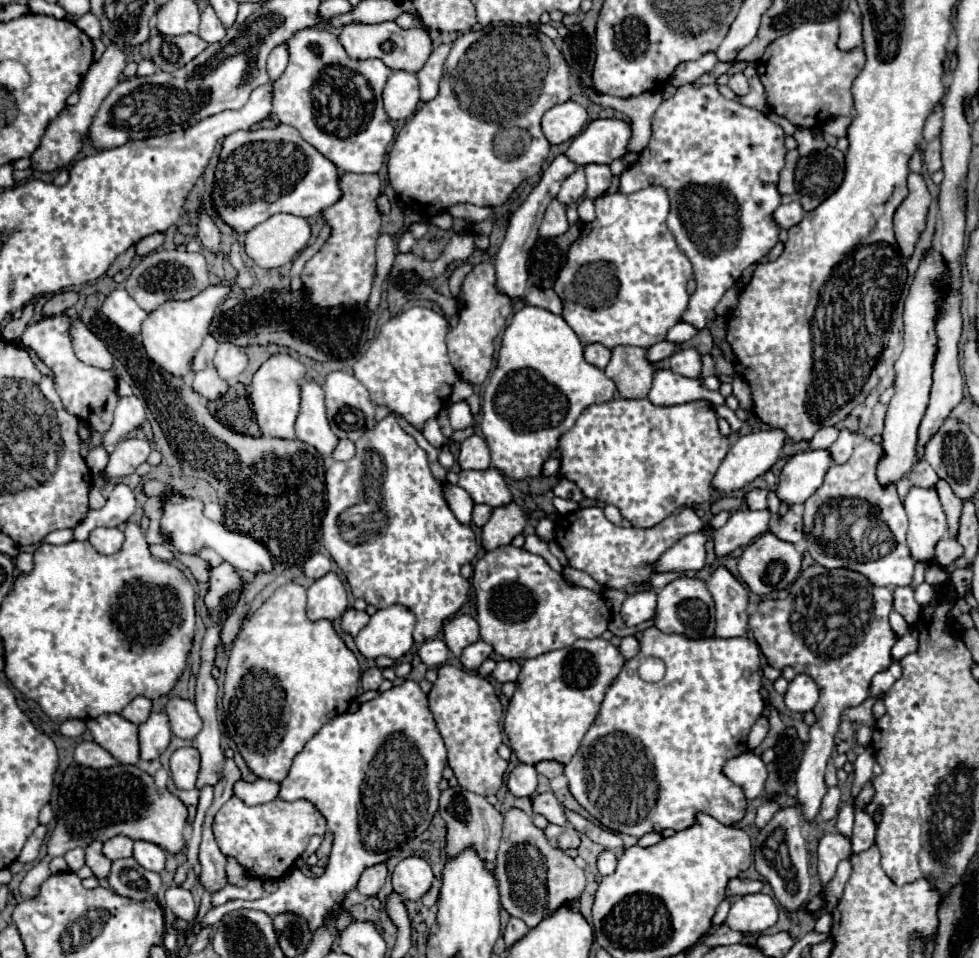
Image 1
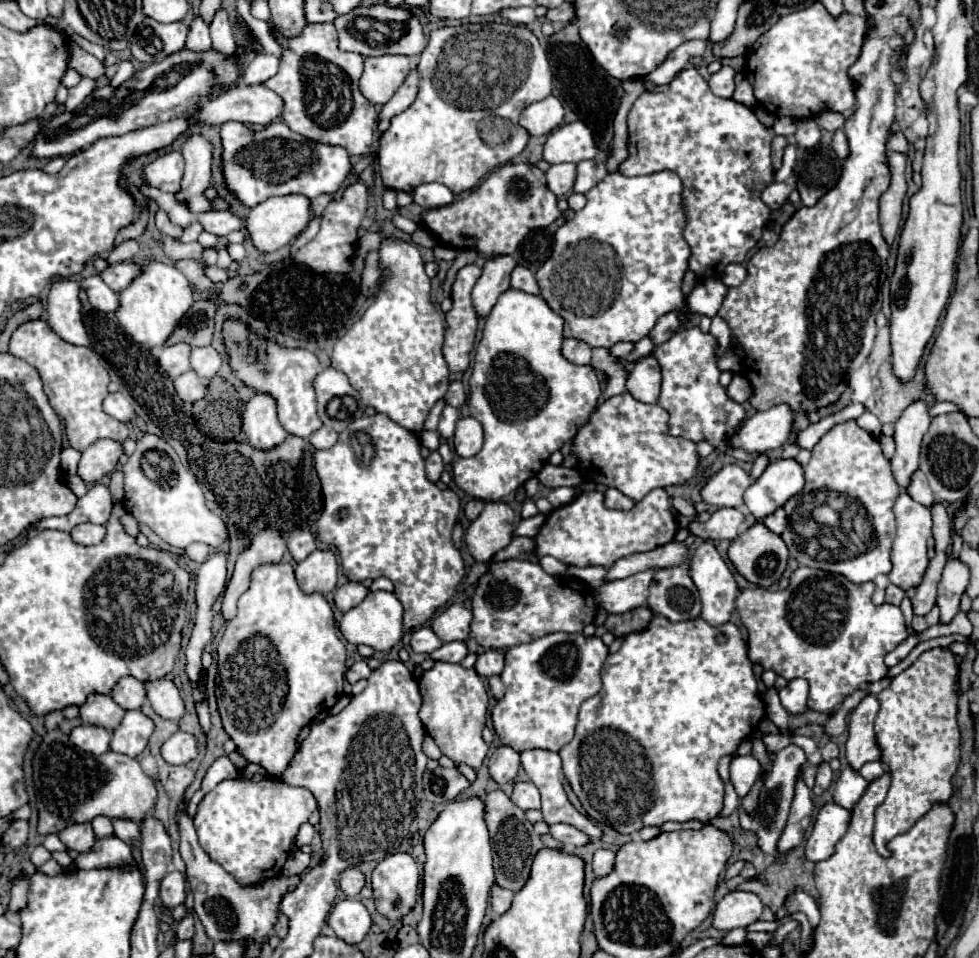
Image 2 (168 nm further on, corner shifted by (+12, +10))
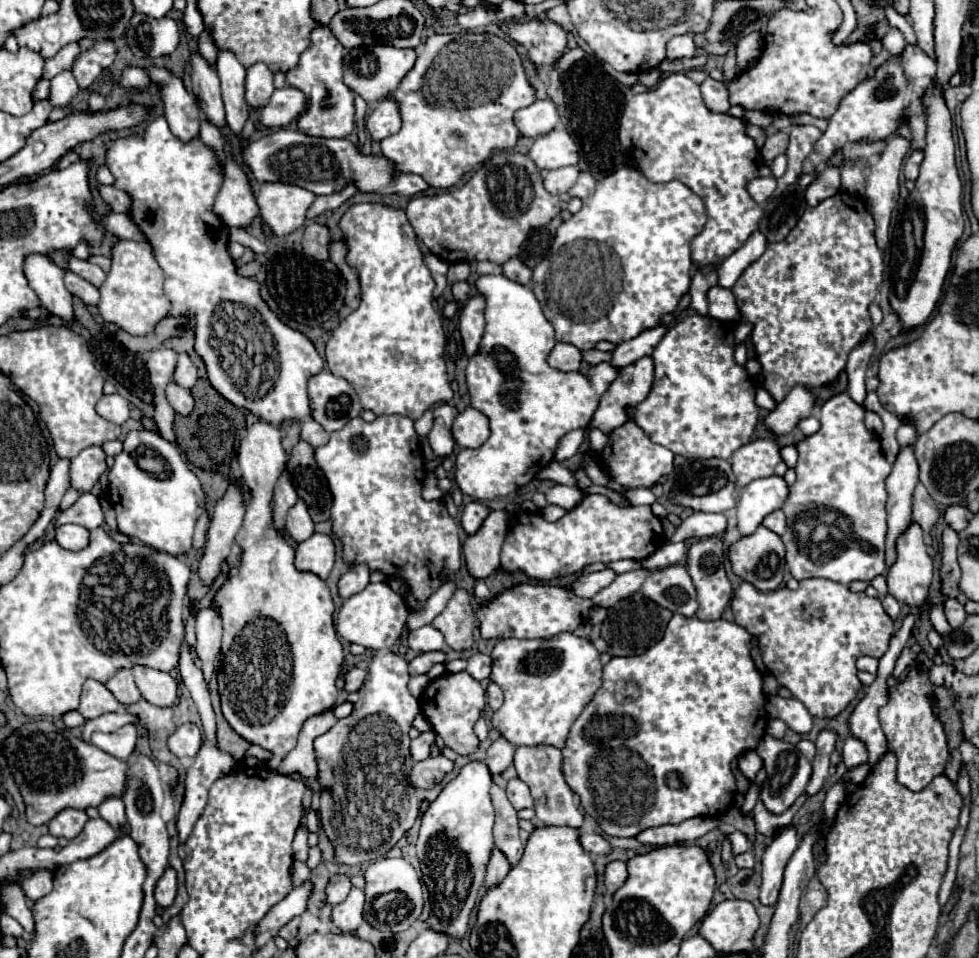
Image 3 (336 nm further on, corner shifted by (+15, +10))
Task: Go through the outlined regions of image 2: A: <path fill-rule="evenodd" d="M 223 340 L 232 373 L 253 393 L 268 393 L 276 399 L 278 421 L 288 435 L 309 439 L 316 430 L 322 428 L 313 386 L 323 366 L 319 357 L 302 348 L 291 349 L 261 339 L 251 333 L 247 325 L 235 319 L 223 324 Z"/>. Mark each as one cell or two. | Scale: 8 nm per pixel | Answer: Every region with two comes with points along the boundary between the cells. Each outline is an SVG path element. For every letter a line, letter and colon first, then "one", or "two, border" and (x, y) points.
A: one

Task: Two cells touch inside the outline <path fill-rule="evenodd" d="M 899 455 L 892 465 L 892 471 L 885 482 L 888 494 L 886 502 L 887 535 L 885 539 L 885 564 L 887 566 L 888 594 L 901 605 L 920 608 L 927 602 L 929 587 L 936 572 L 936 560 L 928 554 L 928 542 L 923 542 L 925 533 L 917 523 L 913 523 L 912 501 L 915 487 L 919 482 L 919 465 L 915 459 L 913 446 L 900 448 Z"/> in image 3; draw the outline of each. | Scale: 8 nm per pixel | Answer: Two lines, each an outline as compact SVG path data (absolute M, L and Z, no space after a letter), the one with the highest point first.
M913 446L900 448L892 465L892 471L885 482L888 494L886 502L887 535L885 539L885 564L889 569L897 558L896 544L913 523L912 501L919 482L919 465Z
M912 523L911 526L909 526L909 529L903 533L900 541L897 541L897 558L893 565L888 569L886 577L889 587L888 594L891 594L893 598L897 599L901 605L905 604L911 608L914 607L920 609L922 609L921 607L927 602L927 597L929 596L929 587L931 586L931 581L933 580L934 574L936 572L936 566L935 569L933 569L933 563L936 563L936 560L930 557L930 554L928 554L927 551L929 544L928 542L923 542L923 538L926 538L926 535L923 533L921 526L919 526L917 523Z

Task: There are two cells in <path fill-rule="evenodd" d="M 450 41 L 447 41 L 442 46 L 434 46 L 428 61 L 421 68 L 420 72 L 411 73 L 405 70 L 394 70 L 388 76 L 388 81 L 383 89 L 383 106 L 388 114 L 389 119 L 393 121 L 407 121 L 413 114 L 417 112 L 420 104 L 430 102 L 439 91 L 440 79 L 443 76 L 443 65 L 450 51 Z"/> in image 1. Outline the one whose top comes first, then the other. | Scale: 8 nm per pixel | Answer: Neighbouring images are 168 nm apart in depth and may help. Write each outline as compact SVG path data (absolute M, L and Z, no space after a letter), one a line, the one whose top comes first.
M450 41L442 46L436 44L426 64L420 72L417 72L421 104L430 102L438 94L440 79L443 76L443 65L450 51L450 45Z
M394 70L383 89L383 106L389 119L407 121L421 104L417 73Z

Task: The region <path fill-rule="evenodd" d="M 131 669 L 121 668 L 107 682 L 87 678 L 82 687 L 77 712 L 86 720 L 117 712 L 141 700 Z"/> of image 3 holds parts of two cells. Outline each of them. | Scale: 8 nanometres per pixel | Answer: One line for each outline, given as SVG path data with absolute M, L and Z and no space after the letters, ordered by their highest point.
M121 668L104 685L113 693L113 696L122 704L123 708L141 700L142 695L134 682L131 669Z
M87 678L82 687L79 707L77 712L86 720L92 720L103 714L123 710L123 706L115 699L113 693L104 683Z

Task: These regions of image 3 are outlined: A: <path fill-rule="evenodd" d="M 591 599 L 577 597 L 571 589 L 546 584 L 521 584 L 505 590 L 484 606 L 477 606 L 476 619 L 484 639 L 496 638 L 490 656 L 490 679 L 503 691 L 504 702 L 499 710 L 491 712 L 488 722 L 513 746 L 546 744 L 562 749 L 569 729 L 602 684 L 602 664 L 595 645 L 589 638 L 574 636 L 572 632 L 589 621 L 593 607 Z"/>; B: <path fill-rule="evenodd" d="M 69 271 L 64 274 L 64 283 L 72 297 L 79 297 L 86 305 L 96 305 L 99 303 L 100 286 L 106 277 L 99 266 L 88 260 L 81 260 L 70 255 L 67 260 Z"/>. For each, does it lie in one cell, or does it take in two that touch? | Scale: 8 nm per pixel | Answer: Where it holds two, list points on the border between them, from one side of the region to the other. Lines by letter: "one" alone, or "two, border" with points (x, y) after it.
A: two, border (571, 633), (560, 632), (548, 638), (500, 636), (497, 639)
B: two, border (67, 271), (73, 271), (90, 281), (97, 288)

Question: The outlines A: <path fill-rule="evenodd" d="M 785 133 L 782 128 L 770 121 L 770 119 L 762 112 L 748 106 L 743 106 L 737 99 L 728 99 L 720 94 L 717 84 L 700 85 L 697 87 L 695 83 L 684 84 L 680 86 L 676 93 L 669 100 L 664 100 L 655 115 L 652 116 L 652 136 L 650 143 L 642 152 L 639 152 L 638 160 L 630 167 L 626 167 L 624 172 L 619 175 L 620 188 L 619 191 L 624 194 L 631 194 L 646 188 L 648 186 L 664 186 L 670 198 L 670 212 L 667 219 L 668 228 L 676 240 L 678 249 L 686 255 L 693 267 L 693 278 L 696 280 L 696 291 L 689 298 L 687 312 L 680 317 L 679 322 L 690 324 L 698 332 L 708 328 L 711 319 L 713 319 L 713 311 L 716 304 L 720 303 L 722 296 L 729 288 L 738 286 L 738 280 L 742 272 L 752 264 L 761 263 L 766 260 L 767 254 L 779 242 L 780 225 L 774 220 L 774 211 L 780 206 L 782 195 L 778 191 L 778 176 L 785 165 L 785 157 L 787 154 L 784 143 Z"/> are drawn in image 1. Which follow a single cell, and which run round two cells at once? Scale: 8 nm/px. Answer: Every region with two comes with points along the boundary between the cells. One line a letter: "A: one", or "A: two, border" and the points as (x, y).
A: one

